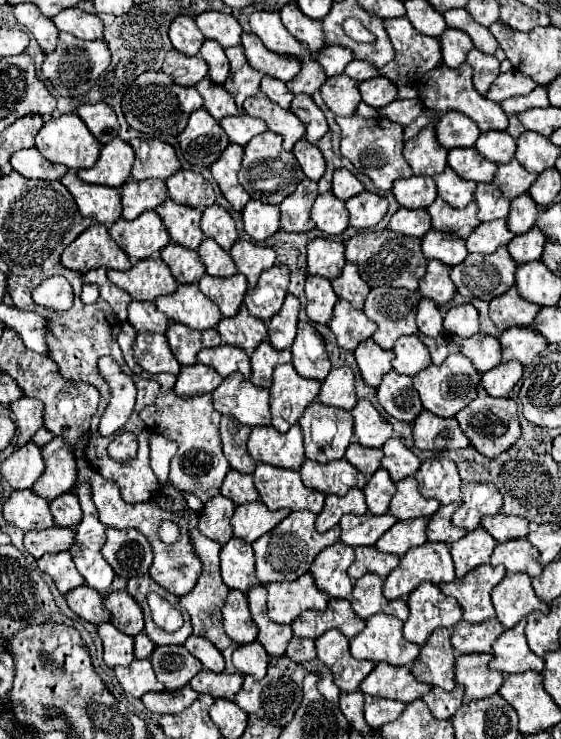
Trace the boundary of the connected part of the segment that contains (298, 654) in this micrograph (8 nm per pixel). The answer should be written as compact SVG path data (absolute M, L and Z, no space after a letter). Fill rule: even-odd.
M292 637L288 649L286 649L286 657L292 659L294 663L306 663L316 659L316 645L314 639L306 639L306 637Z

